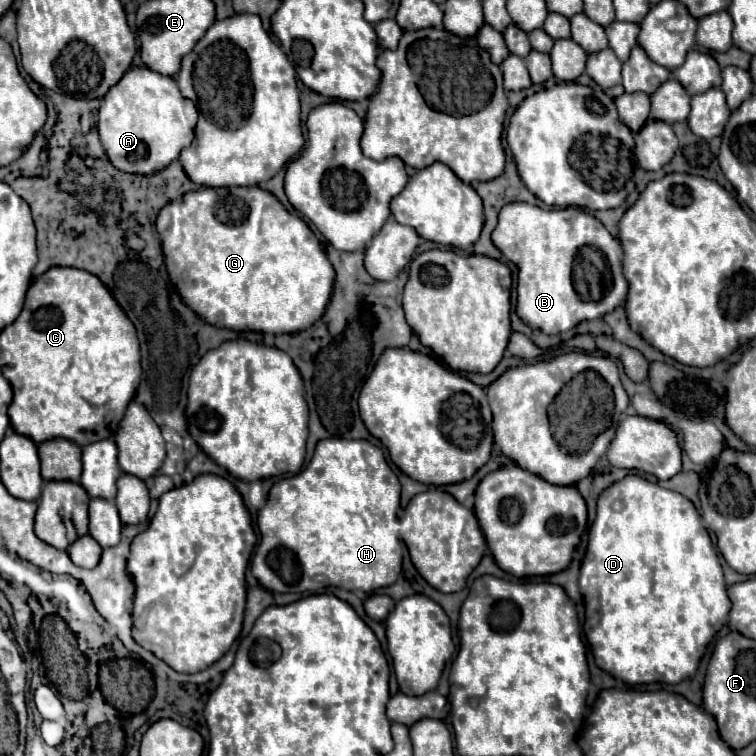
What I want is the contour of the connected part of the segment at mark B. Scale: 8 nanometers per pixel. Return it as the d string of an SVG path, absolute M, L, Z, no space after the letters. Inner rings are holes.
M526 202L506 204L500 210L500 220L496 232L492 232L492 240L500 248L500 252L518 266L518 288L516 288L518 316L528 326L540 328L544 334L556 334L574 328L576 326L574 318L578 318L578 322L600 318L612 312L626 298L628 282L622 276L620 242L604 228L604 224L598 218L586 214L580 208L570 206L562 210L542 210L540 206L532 206ZM582 246L600 248L610 262L614 286L604 298L596 302L580 300L580 296L572 286L572 264L574 264L576 250L580 250Z

